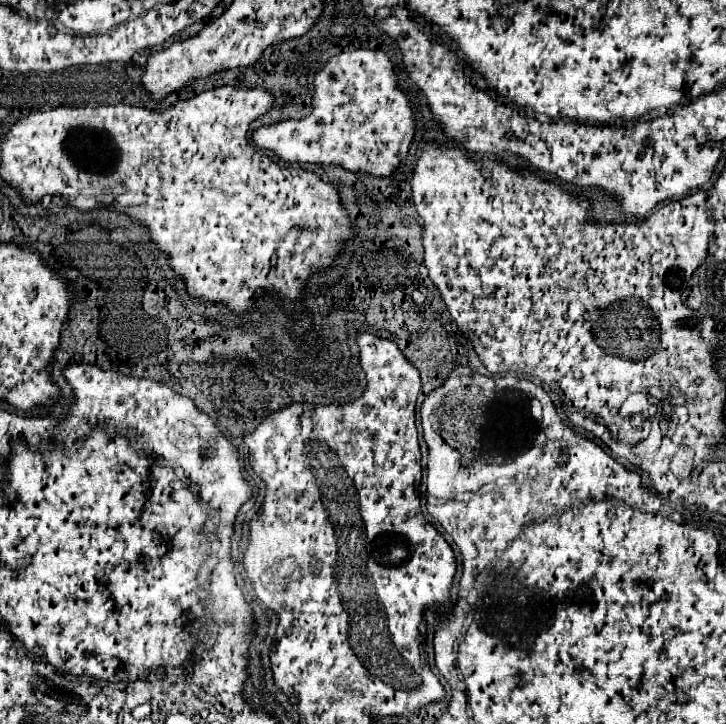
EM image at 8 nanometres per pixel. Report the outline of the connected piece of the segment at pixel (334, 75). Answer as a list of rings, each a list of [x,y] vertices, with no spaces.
[[[354,50],[330,58],[326,66],[316,72],[314,108],[308,118],[288,120],[276,126],[264,126],[254,132],[252,142],[262,150],[276,152],[282,160],[290,164],[332,164],[342,166],[348,172],[364,172],[378,178],[388,178],[408,156],[414,132],[416,118],[412,102],[398,86],[398,78],[394,74],[394,66],[388,54],[384,54],[382,50]]]

